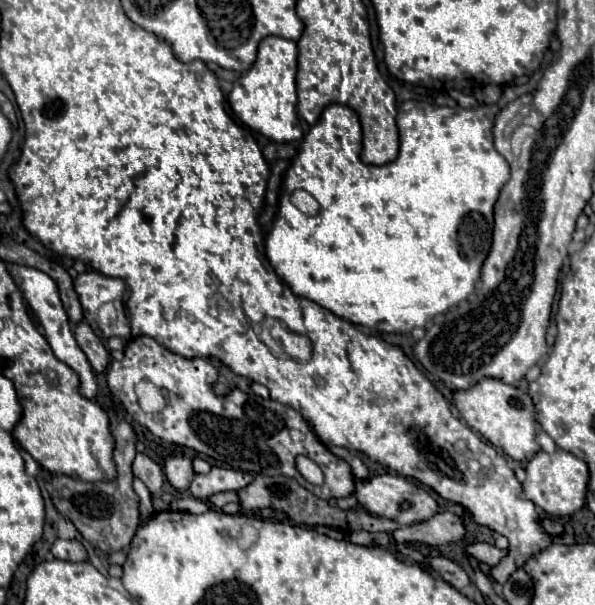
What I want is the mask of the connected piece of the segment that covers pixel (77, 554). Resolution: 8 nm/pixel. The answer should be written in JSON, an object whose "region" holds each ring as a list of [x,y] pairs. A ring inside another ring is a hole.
{"region":[[[56,540],[52,544],[52,554],[58,560],[68,560],[68,562],[84,562],[88,558],[84,546],[78,540]]]}

